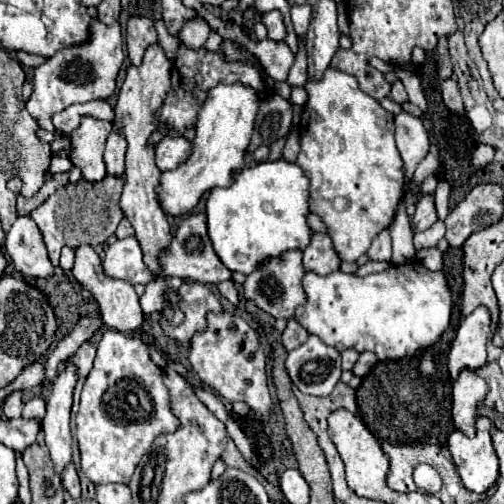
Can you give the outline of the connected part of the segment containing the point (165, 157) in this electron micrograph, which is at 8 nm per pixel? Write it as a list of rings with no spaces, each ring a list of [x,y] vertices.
[[[166,135],[156,145],[156,165],[160,171],[176,169],[180,163],[184,163],[188,159],[190,151],[192,151],[192,143],[186,141],[182,135],[178,135],[178,137]]]

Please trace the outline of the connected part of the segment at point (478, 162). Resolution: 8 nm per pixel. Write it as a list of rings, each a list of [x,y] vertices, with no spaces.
[[[478,145],[476,151],[472,153],[472,165],[474,167],[484,167],[494,159],[496,149],[492,145]]]

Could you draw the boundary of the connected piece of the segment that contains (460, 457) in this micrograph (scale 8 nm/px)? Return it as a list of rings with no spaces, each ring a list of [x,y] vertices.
[[[478,417],[474,439],[466,437],[462,431],[454,431],[448,439],[456,471],[464,487],[474,493],[486,493],[498,479],[498,457],[494,455],[490,429],[492,421]]]

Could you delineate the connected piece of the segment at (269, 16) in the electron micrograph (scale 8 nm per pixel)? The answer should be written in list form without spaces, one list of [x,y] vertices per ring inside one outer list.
[[[270,11],[262,17],[266,29],[268,29],[268,37],[274,39],[274,41],[282,41],[284,35],[286,35],[286,27],[284,27],[284,21],[282,21],[282,13],[280,11]]]

